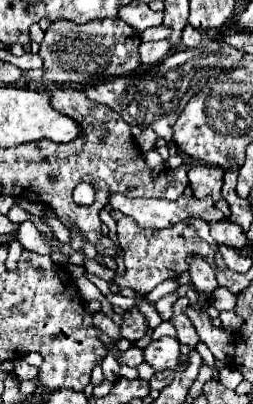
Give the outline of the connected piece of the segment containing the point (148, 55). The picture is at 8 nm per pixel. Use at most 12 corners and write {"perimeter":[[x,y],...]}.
{"perimeter":[[165,41],[141,43],[141,65],[161,63],[173,45]]}

